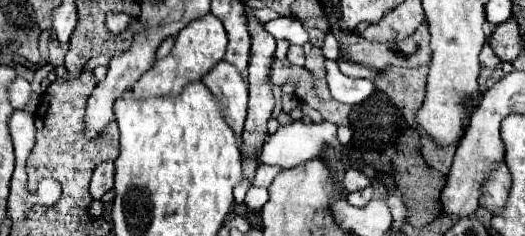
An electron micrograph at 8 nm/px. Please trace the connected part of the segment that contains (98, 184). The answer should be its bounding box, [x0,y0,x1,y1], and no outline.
[90,162,114,200]

